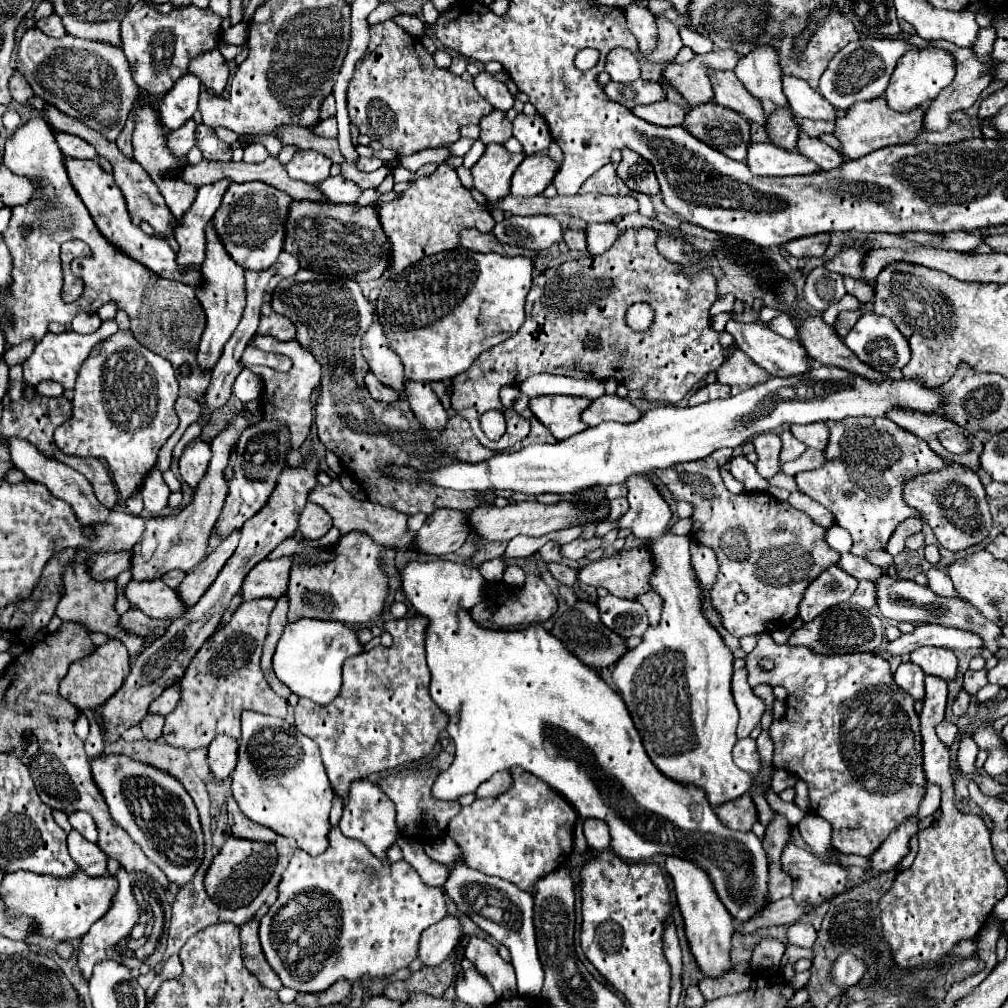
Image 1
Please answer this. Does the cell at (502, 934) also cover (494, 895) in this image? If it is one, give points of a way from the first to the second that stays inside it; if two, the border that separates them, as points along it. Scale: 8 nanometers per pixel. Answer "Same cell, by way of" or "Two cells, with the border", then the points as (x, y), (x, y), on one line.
Same cell, by way of (512, 919)

